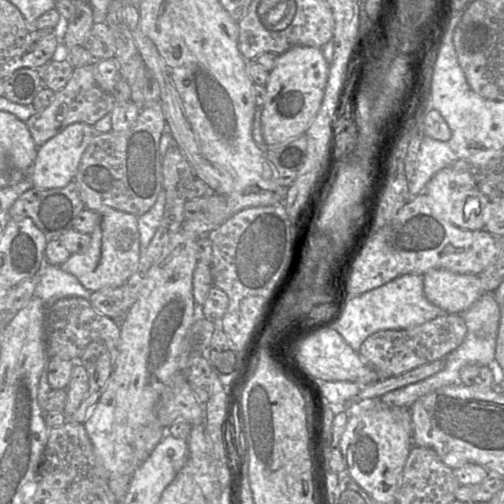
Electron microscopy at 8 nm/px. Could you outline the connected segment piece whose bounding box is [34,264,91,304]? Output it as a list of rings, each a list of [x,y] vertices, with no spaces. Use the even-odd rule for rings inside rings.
[[[50,264],[42,269],[34,291],[34,297],[40,298],[46,304],[66,297],[80,297],[88,300],[90,295],[91,292],[74,275],[63,271],[60,266]]]

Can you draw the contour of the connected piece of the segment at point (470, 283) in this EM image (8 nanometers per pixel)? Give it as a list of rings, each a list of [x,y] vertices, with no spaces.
[[[434,268],[423,274],[426,299],[446,313],[462,313],[484,293],[479,275],[458,274]]]

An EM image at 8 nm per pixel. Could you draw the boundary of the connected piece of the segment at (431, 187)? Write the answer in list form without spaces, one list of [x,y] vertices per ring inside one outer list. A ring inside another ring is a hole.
[[[451,166],[443,168],[430,179],[424,192],[440,205],[443,217],[455,226],[467,230],[484,229],[484,209],[491,200],[480,191],[471,171],[457,171]],[[469,197],[479,199],[480,206],[465,217],[464,205]]]

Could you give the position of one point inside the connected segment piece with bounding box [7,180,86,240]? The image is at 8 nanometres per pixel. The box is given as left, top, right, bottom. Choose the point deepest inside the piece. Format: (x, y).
(52, 211)

